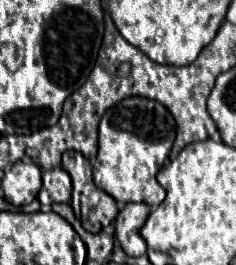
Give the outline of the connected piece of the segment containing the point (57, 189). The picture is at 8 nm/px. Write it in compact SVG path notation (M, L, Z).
M63 168L42 171L42 188L37 195L41 204L66 203L71 200L71 178Z

